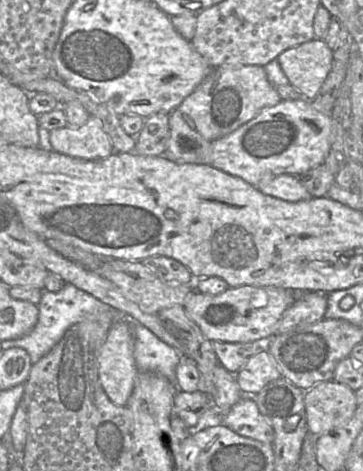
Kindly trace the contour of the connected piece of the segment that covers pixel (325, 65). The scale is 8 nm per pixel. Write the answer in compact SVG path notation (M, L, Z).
M313 38L286 49L277 60L289 83L303 98L312 100L332 69L333 54L324 39Z

